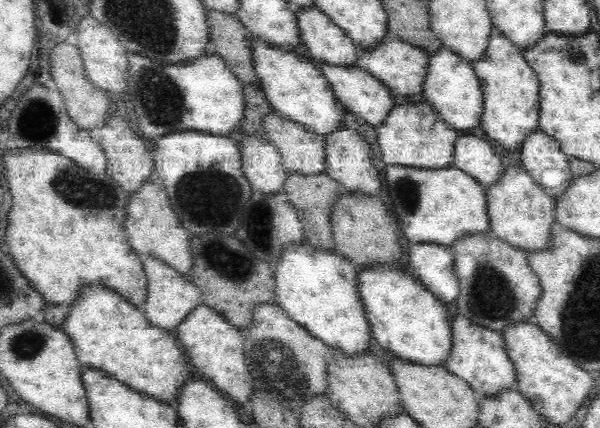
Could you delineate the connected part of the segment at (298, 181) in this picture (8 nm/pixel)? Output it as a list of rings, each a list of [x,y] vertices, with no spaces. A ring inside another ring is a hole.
[[[287,172],[287,177],[283,182],[283,190],[288,195],[288,200],[299,215],[299,221],[302,225],[304,238],[315,247],[320,249],[335,249],[331,237],[331,228],[329,223],[329,212],[331,211],[331,202],[342,190],[332,177],[324,174],[302,175]]]

